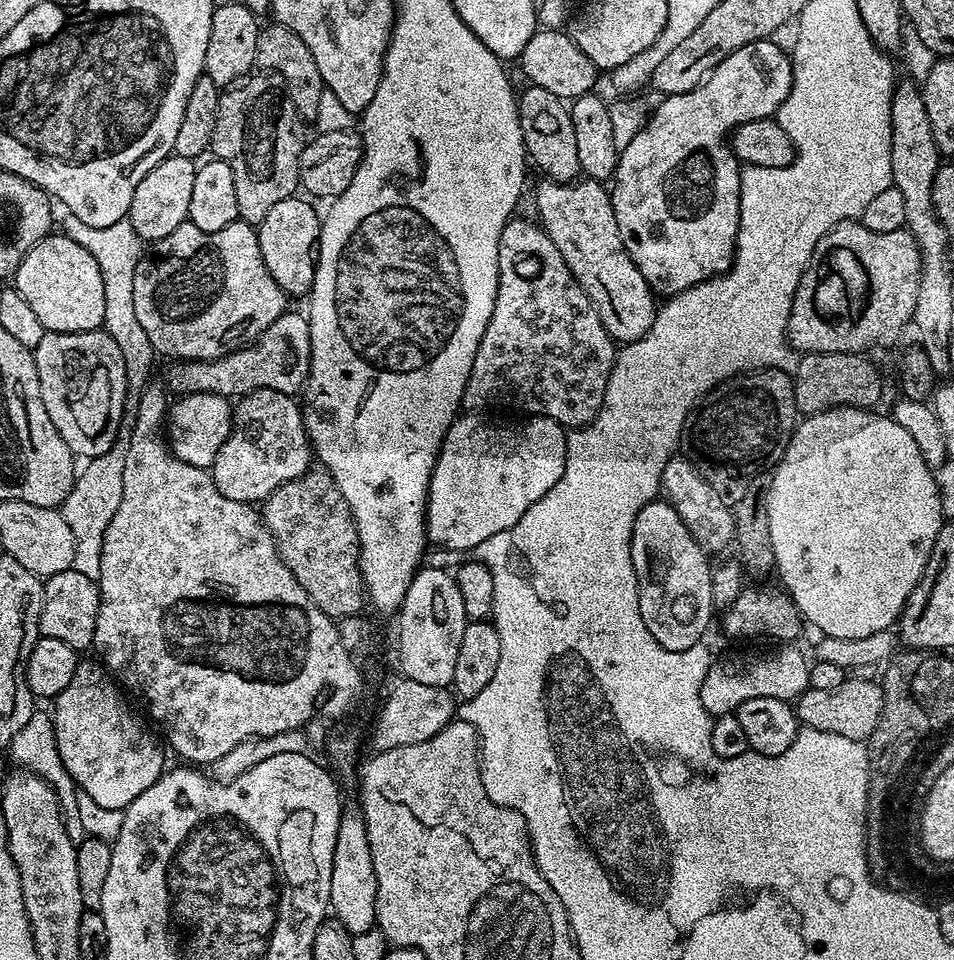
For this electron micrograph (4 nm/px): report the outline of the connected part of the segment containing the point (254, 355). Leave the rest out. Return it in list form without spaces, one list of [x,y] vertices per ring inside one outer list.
[[[286,310],[252,343],[217,360],[181,360],[169,363],[167,387],[176,394],[205,392],[229,398],[249,396],[254,390],[278,390],[295,397],[308,381],[310,326],[303,311]]]

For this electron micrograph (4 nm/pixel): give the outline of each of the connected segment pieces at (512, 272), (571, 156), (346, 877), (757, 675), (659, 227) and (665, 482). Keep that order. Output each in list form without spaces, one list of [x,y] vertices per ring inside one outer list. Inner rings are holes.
[[[513,218],[502,230],[502,238],[498,246],[498,294],[494,298],[494,314],[490,314],[490,322],[486,326],[486,334],[482,334],[482,342],[478,342],[478,354],[474,354],[474,366],[470,370],[470,378],[466,382],[463,403],[472,410],[488,410],[484,408],[521,408],[528,416],[549,416],[564,425],[565,429],[575,430],[591,424],[604,401],[608,379],[612,367],[616,365],[618,345],[612,335],[602,326],[602,318],[598,318],[598,310],[590,302],[590,298],[578,286],[574,274],[570,274],[570,266],[566,266],[566,258],[558,254],[558,246],[544,233],[539,223],[531,224],[528,220]]]
[[[535,86],[525,87],[525,92],[522,91],[518,96],[518,107],[520,110],[520,125],[522,126],[522,138],[524,139],[524,150],[529,161],[532,160],[537,164],[538,167],[544,171],[543,175],[549,180],[557,180],[559,184],[570,184],[573,183],[581,175],[580,163],[578,162],[578,145],[574,139],[574,122],[572,121],[572,114],[569,105],[563,100],[559,100],[554,94],[550,94],[550,90],[542,90],[541,88]]]
[[[341,815],[338,838],[334,846],[334,866],[330,874],[330,898],[332,899],[330,908],[335,919],[340,920],[348,932],[357,934],[374,928],[376,924],[376,879],[374,878],[374,862],[370,856],[370,842],[366,834],[363,815]]]
[[[782,644],[775,654],[768,652],[762,654],[750,654],[745,659],[740,656],[732,656],[724,660],[713,661],[706,678],[702,682],[702,690],[699,697],[702,704],[712,717],[731,715],[742,702],[752,698],[777,697],[779,700],[789,702],[799,699],[804,691],[808,690],[809,660],[792,644]]]
[[[775,39],[755,40],[722,58],[718,66],[697,88],[690,90],[686,94],[674,94],[664,96],[657,103],[651,117],[648,118],[644,128],[638,130],[638,134],[631,139],[630,144],[625,149],[620,150],[620,161],[616,167],[616,175],[610,184],[610,195],[614,206],[614,218],[618,222],[618,234],[622,234],[622,246],[630,254],[634,266],[642,270],[642,278],[652,288],[653,293],[667,298],[676,296],[682,290],[693,288],[696,284],[701,284],[703,280],[709,280],[712,276],[718,276],[728,271],[732,267],[732,258],[736,251],[736,235],[738,234],[738,218],[740,217],[740,170],[741,163],[732,152],[730,137],[732,131],[740,124],[745,124],[751,120],[767,120],[775,117],[777,110],[786,102],[786,98],[792,89],[792,61],[789,53],[784,52],[776,45]]]
[[[687,458],[668,460],[660,483],[668,503],[676,507],[676,512],[682,518],[686,530],[690,530],[690,534],[706,553],[720,552],[728,543],[728,546],[733,543],[736,535],[736,518],[729,501],[714,490],[711,482],[696,469],[691,460]]]

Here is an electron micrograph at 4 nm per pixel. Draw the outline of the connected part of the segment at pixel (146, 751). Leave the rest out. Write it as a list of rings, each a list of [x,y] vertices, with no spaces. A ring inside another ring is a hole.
[[[81,659],[74,670],[74,678],[70,678],[70,686],[54,697],[53,708],[50,708],[52,725],[58,742],[58,754],[62,754],[62,766],[70,770],[70,778],[77,789],[88,800],[98,802],[98,806],[106,806],[106,810],[123,810],[134,802],[134,798],[138,798],[138,794],[142,794],[142,790],[150,790],[150,786],[154,786],[154,782],[164,775],[165,749],[159,739],[156,741],[152,737],[151,730],[128,709],[127,702],[120,697],[121,689],[108,669],[103,663],[92,660]]]

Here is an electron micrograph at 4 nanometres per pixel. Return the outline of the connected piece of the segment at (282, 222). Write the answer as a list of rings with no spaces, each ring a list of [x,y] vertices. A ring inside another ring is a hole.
[[[294,195],[277,202],[270,209],[270,214],[266,214],[266,218],[262,218],[258,225],[260,249],[266,270],[270,270],[270,278],[274,278],[274,282],[278,282],[284,293],[292,298],[307,297],[311,293],[322,223],[321,213],[316,213],[316,208],[312,205],[315,203],[308,198],[300,199],[299,195]]]

